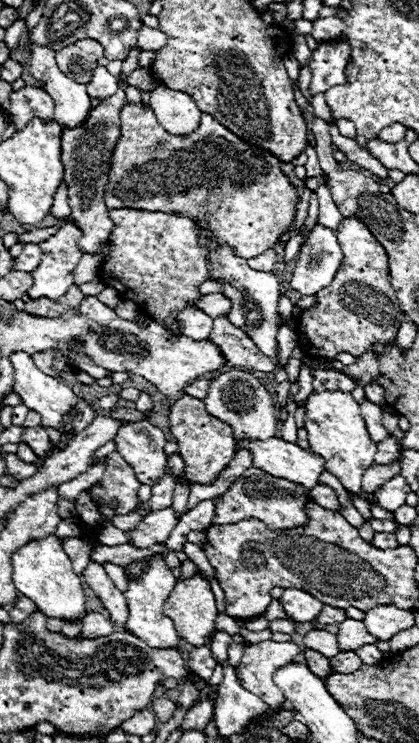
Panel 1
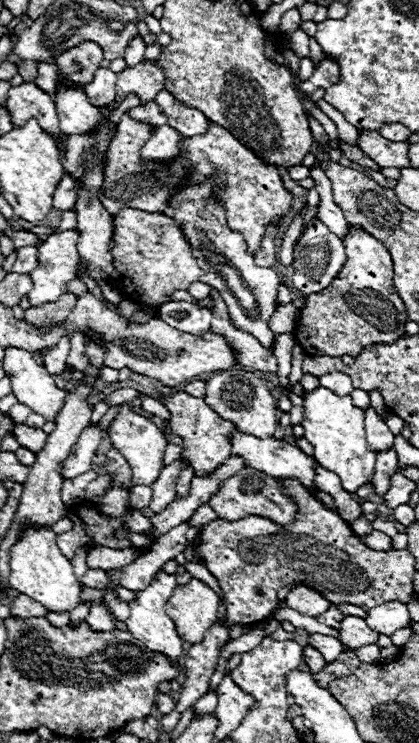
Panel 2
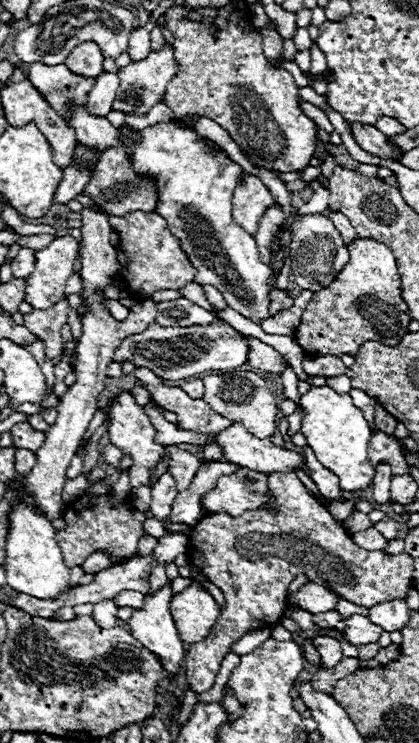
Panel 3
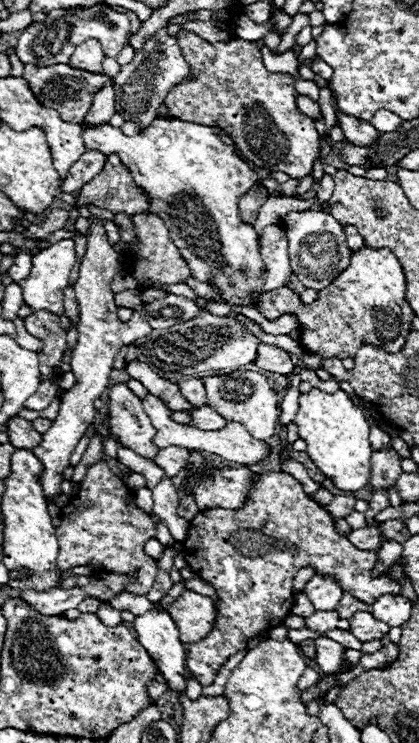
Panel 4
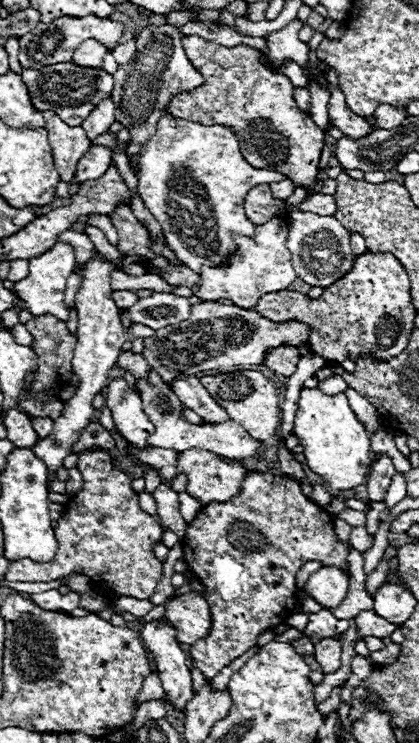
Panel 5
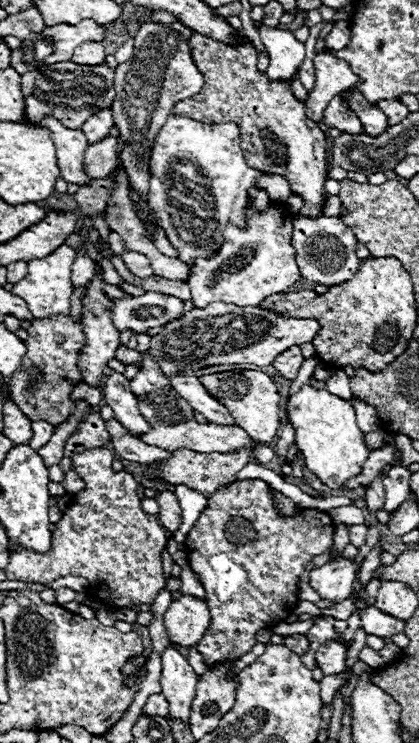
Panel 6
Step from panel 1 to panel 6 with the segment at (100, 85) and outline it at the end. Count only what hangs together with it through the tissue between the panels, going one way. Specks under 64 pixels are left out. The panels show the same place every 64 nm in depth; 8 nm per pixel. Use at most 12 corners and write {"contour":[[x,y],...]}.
{"contour":[[112,108],[98,110],[82,124],[88,144],[108,136],[114,126]]}

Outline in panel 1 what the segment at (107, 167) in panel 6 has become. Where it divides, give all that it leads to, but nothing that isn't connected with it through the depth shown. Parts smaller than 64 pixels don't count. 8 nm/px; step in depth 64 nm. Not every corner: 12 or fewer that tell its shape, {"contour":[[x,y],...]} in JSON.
{"contour":[[66,184],[54,194],[50,214],[60,222],[70,218]]}

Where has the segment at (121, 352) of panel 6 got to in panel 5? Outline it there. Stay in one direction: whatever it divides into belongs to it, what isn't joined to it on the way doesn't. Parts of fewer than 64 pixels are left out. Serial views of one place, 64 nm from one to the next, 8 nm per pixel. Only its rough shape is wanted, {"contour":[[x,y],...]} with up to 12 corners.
{"contour":[[122,352],[118,366],[134,378],[148,378],[148,362],[140,354]]}

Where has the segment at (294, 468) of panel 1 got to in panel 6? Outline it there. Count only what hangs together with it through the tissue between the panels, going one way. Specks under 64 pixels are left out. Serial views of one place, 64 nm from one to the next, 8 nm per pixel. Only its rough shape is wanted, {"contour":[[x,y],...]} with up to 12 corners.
{"contour":[[144,352],[130,388],[148,446],[226,454],[254,446],[236,424],[198,424]]}

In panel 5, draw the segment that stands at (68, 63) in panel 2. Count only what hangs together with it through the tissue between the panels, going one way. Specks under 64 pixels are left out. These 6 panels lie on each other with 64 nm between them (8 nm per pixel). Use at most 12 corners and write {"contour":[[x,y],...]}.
{"contour":[[96,40],[82,42],[72,62],[88,68],[102,68],[108,50]]}

